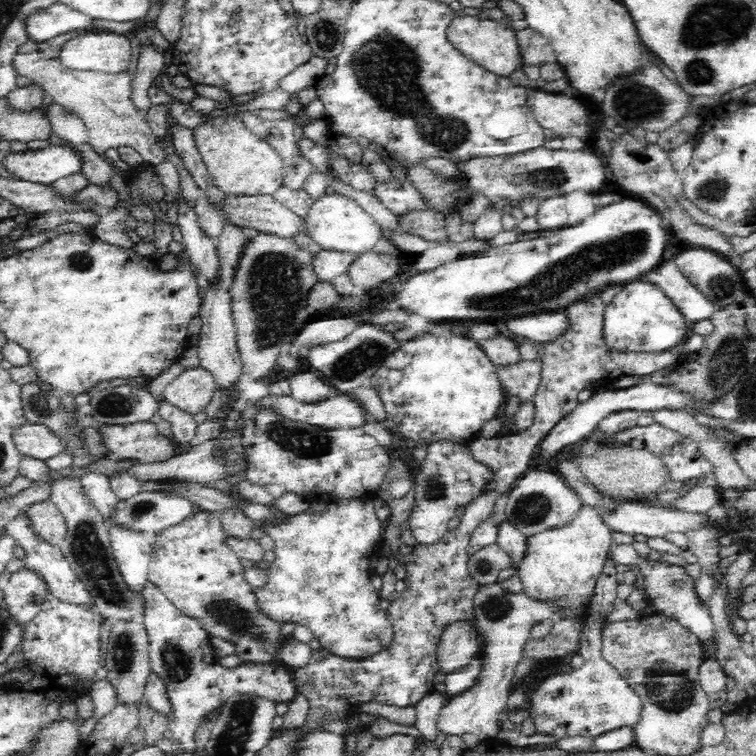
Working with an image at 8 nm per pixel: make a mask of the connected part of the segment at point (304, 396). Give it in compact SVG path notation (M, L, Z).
M312 370L288 376L292 397L302 403L318 403L339 393L334 386L328 386L322 376Z

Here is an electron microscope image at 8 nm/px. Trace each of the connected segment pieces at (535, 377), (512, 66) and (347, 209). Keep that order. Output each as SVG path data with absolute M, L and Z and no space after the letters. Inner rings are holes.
M538 357L534 361L520 360L515 364L507 366L495 365L495 372L498 379L501 381L502 387L508 397L517 397L520 402L525 402L527 399L533 399L541 382L542 362Z
M456 15L446 29L446 37L464 57L498 76L509 77L510 74L523 66L514 32L507 20L495 22L489 19L478 19L474 16Z
M336 192L325 194L314 200L305 216L307 233L324 250L362 254L369 247L374 247L383 235L374 219L354 199Z

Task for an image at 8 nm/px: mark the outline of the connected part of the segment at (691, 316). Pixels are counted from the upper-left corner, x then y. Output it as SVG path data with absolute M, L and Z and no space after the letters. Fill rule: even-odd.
M664 258L658 266L638 278L658 285L689 324L708 320L714 314L716 306L682 274L677 263L674 264L674 258Z

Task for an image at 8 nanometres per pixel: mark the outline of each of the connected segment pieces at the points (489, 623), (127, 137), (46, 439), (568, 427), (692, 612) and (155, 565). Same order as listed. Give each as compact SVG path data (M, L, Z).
M498 582L481 585L474 595L473 605L477 630L483 636L481 673L473 687L447 699L438 714L435 728L446 737L472 732L479 740L489 740L495 738L500 730L498 714L506 709L506 698L511 693L510 682L514 676L514 668L522 660L521 652L530 639L530 629L540 621L557 620L555 611L568 611L572 608L557 608L544 601L527 597L523 592L506 592Z
M26 40L14 54L12 65L18 75L28 77L32 83L40 85L51 96L54 103L77 114L89 132L89 143L98 155L110 148L130 146L140 154L144 163L152 163L154 167L168 160L168 155L159 144L157 136L148 127L146 119L136 110L132 103L130 89L131 78L128 71L118 74L108 72L80 71L66 68L59 59L48 58L38 50L36 41Z
M24 423L15 428L10 440L22 457L48 460L65 452L60 438L42 424Z
M652 382L638 384L638 386L630 386L630 388L626 389L597 392L593 394L592 398L586 400L586 402L579 403L566 418L562 418L562 422L558 422L558 425L554 426L551 434L548 434L548 437L542 440L535 455L544 461L559 455L565 447L580 445L591 438L592 432L599 429L599 424L602 420L608 418L608 416L615 412L622 412L624 410L637 410L641 412L658 410L658 408L673 408L674 410L685 410L694 413L691 410L691 406L690 398L683 397L676 390L670 390L666 386L658 386Z
M640 556L634 563L625 568L628 577L633 574L644 574L646 582L643 587L648 594L650 611L677 620L682 626L692 631L692 634L698 636L703 644L712 639L714 634L713 615L709 611L709 600L707 602L700 600L696 593L697 574L689 574L689 571L682 566L666 564L666 562L650 560L649 557L642 558Z
M208 511L195 512L180 524L157 533L148 562L147 580L156 585L182 614L197 618L201 627L209 632L209 637L228 640L236 645L235 653L243 662L276 662L276 650L290 637L281 635L279 622L263 616L255 608L253 586L242 575L245 562L224 543L224 534L220 512Z

